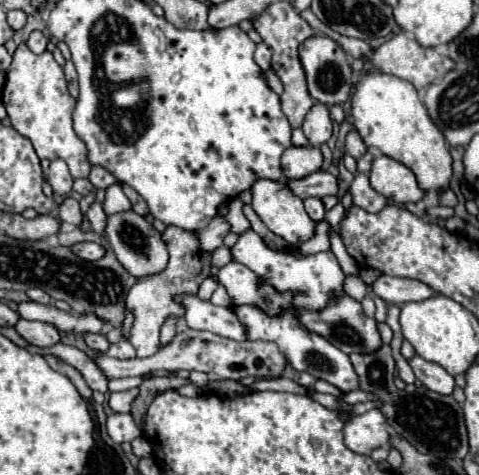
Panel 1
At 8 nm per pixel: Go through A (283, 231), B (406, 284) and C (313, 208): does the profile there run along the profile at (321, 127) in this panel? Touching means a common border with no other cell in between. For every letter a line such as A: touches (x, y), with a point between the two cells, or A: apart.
A: apart
B: apart
C: apart

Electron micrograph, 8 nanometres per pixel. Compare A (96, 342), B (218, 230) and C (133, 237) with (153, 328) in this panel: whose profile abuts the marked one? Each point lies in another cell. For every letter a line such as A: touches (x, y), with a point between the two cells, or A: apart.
A: apart
B: touches (199, 246)
C: touches (167, 260)

